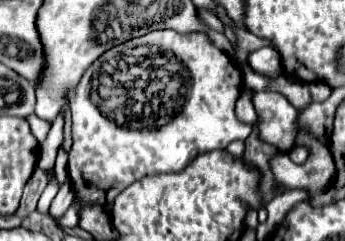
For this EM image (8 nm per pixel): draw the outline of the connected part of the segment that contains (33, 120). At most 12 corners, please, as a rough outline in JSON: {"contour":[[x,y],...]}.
{"contour":[[35,114],[27,118],[31,132],[39,142],[51,130],[51,122],[37,118]]}

